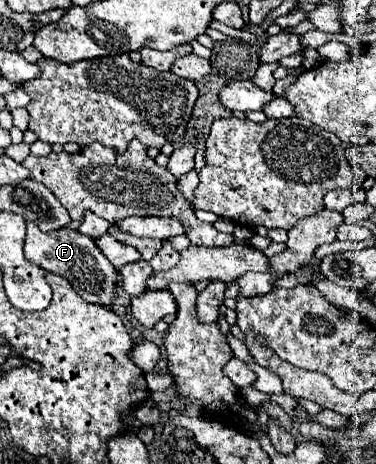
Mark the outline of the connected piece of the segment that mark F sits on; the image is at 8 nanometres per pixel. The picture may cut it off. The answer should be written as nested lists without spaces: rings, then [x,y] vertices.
[[[27,223],[25,255],[27,259],[39,263],[45,271],[65,277],[85,301],[105,305],[105,307],[113,303],[115,281],[119,279],[119,273],[117,269],[111,267],[105,255],[95,247],[95,241],[87,239],[87,235],[79,235],[77,231],[71,231],[67,227],[51,231],[51,233],[43,233],[35,223]]]

